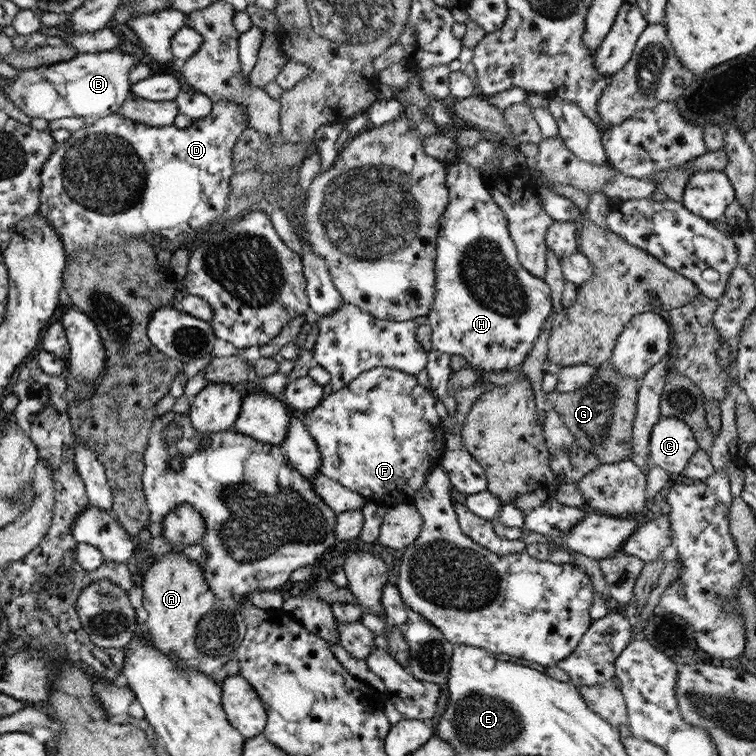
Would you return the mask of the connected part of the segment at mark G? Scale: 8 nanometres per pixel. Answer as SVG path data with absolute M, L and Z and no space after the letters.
M601 364L595 367L595 378L591 380L591 384L587 384L585 388L577 388L573 392L563 393L553 390L546 394L546 403L548 408L553 408L557 412L562 426L568 430L579 448L591 452L601 464L618 463L631 456L632 425L636 413L637 384L635 381L637 379L629 376L621 378L617 370L609 368L607 364L605 366Z

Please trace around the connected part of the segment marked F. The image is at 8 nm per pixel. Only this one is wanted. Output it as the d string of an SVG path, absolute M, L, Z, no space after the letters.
M375 367L361 372L343 388L322 398L316 407L306 411L301 422L321 455L320 474L347 490L357 491L367 501L388 509L406 502L412 504L415 492L419 492L431 469L440 464L444 455L445 429L434 404L435 394L430 388L418 385L414 375L397 369Z

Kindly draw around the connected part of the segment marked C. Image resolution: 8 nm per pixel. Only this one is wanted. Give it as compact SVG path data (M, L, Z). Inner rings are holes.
M661 417L648 438L650 460L668 474L679 475L697 448L691 430L677 418Z

